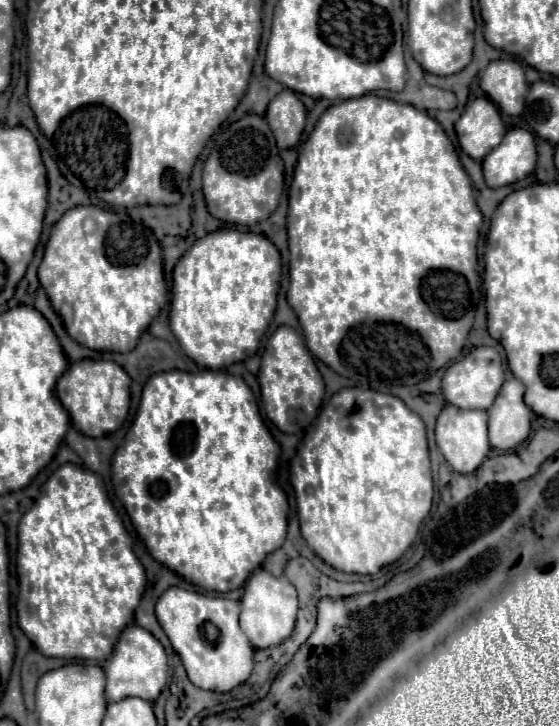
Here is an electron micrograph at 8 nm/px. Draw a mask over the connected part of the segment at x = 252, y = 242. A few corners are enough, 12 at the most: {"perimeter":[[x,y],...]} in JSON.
{"perimeter":[[222,228],[178,260],[170,330],[196,364],[254,356],[280,252]]}

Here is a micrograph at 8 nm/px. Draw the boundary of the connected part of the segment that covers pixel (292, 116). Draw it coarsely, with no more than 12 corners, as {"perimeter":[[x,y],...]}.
{"perimeter":[[286,88],[268,104],[278,148],[294,148],[306,108]]}

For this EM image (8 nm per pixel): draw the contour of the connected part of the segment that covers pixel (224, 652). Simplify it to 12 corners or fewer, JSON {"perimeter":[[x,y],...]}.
{"perimeter":[[178,586],[156,618],[194,686],[230,692],[254,646],[240,602]]}

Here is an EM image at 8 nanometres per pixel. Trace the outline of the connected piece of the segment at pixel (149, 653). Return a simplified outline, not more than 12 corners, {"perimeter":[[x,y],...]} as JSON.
{"perimeter":[[138,624],[106,660],[106,700],[154,702],[166,686],[164,646]]}

